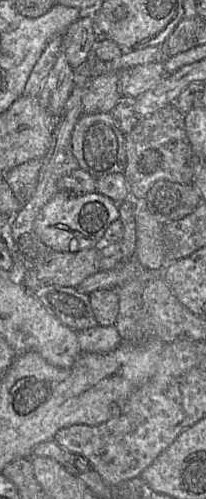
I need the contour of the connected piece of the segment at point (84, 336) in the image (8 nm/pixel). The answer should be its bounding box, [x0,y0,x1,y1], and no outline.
[77,325,123,354]

